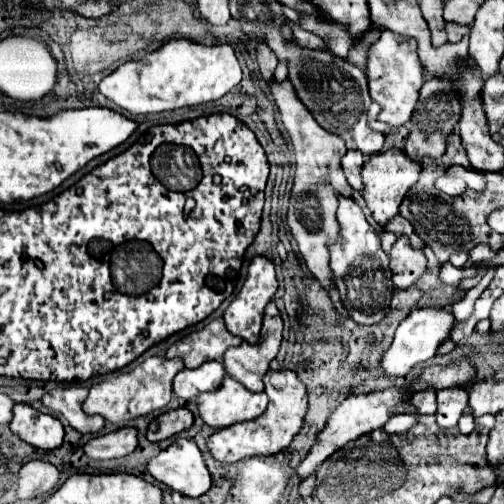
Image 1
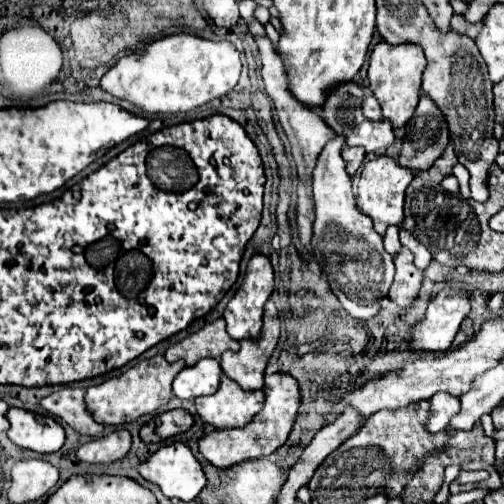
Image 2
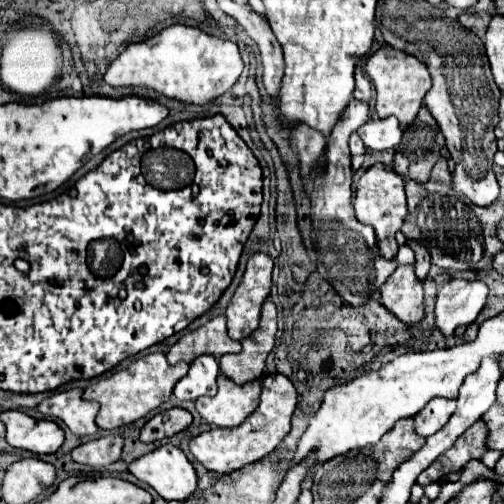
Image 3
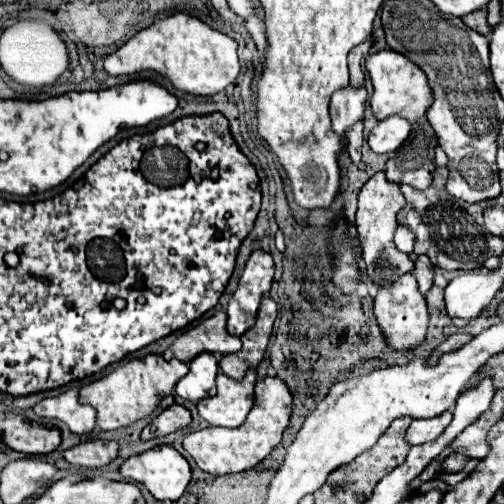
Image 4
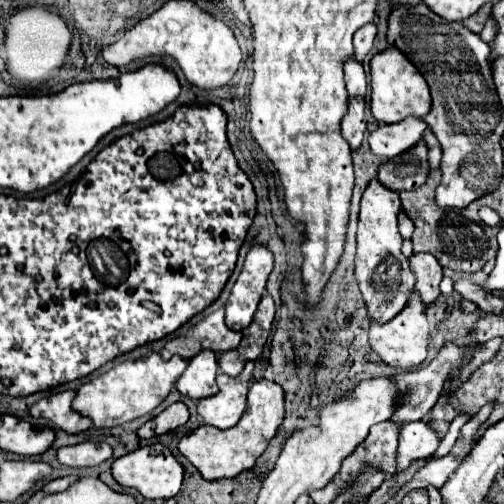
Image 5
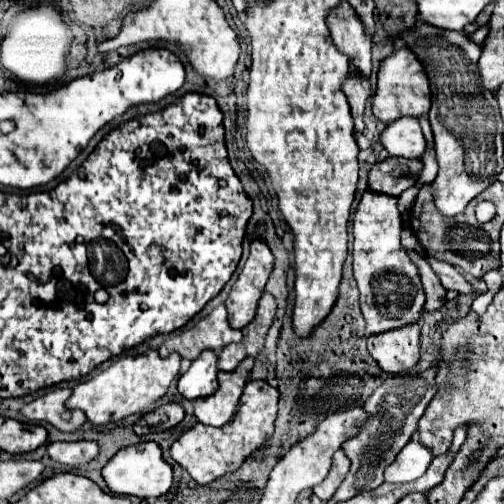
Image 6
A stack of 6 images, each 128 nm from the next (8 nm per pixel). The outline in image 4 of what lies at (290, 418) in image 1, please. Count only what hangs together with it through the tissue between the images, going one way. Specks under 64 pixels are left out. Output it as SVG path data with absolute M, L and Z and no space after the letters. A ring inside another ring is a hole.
M264 378L256 384L254 406L238 428L204 428L200 432L188 434L184 438L184 450L194 458L198 468L214 476L224 476L230 472L242 472L254 468L262 462L282 440L284 430L288 428L292 412L292 394L280 378Z

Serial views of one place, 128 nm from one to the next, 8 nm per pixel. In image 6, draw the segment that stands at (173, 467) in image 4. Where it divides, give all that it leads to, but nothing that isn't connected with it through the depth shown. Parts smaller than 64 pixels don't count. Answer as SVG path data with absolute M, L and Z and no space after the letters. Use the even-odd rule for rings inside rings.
M140 442L136 446L122 448L102 468L102 476L104 476L104 480L112 492L132 494L138 498L160 498L174 484L172 466L162 458L162 450L156 442Z

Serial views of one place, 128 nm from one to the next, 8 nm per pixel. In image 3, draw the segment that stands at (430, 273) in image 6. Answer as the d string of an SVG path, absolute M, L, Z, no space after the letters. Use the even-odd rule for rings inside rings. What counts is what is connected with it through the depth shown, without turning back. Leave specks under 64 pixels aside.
M408 240L406 246L412 248L412 252L414 252L414 256L416 256L416 264L414 264L414 266L416 266L416 276L418 276L420 280L424 280L424 278L428 276L428 270L430 270L430 256L428 256L426 248L420 246L420 244L414 242L414 240Z

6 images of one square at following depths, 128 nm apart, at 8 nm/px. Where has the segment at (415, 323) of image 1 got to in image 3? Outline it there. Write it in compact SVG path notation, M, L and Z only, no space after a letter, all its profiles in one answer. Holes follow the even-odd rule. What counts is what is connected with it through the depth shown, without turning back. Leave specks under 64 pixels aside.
M450 280L436 296L434 326L444 338L452 338L458 326L472 324L484 308L488 288L484 282L474 280Z

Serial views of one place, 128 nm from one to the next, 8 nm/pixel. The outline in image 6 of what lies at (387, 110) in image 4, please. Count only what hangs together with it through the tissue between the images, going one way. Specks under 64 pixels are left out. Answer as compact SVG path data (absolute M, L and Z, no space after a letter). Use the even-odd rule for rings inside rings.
M408 48L394 50L388 58L380 62L378 70L378 86L372 100L372 112L384 124L394 122L400 116L424 116L430 110L430 84L428 76L418 62L418 58Z

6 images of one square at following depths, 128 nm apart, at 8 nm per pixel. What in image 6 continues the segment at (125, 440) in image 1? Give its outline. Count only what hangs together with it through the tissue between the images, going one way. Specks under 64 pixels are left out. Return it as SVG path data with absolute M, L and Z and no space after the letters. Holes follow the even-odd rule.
M50 442L46 448L52 460L70 468L80 468L92 462L100 452L96 442Z

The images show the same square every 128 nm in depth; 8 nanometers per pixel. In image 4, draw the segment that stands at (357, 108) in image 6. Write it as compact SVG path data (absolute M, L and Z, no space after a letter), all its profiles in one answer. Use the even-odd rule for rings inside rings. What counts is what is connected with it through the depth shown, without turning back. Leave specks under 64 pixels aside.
M356 122L352 128L346 130L346 138L348 138L348 154L350 154L350 160L354 164L360 162L360 156L362 156L362 142L364 142L364 136L362 136L362 122Z

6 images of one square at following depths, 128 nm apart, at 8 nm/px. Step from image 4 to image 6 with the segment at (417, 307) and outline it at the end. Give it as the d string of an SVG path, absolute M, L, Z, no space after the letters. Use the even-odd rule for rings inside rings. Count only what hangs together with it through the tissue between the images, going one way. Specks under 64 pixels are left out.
M420 326L396 328L396 332L380 332L380 336L368 336L368 352L378 366L388 374L410 370L420 360Z

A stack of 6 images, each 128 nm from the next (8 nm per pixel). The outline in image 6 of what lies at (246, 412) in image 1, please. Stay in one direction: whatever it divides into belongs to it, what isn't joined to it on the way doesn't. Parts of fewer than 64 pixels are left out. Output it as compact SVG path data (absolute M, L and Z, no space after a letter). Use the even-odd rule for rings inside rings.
M244 358L234 372L218 372L218 390L194 402L194 414L202 424L224 426L236 414L252 366L254 358Z

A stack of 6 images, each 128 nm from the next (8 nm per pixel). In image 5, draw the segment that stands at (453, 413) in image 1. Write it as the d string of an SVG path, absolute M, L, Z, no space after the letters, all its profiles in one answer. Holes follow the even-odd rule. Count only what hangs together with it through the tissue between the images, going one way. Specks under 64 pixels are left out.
M418 420L412 424L404 424L400 432L400 446L398 446L398 472L410 466L412 460L428 458L436 452L440 438L428 420Z

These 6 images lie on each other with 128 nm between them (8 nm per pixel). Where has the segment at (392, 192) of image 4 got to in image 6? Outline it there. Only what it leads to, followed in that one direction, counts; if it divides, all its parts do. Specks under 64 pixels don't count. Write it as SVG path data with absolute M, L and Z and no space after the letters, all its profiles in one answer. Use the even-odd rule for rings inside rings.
M366 190L354 214L354 278L360 290L360 306L366 320L366 336L412 324L420 318L424 292L416 266L400 246L400 212L394 196Z

